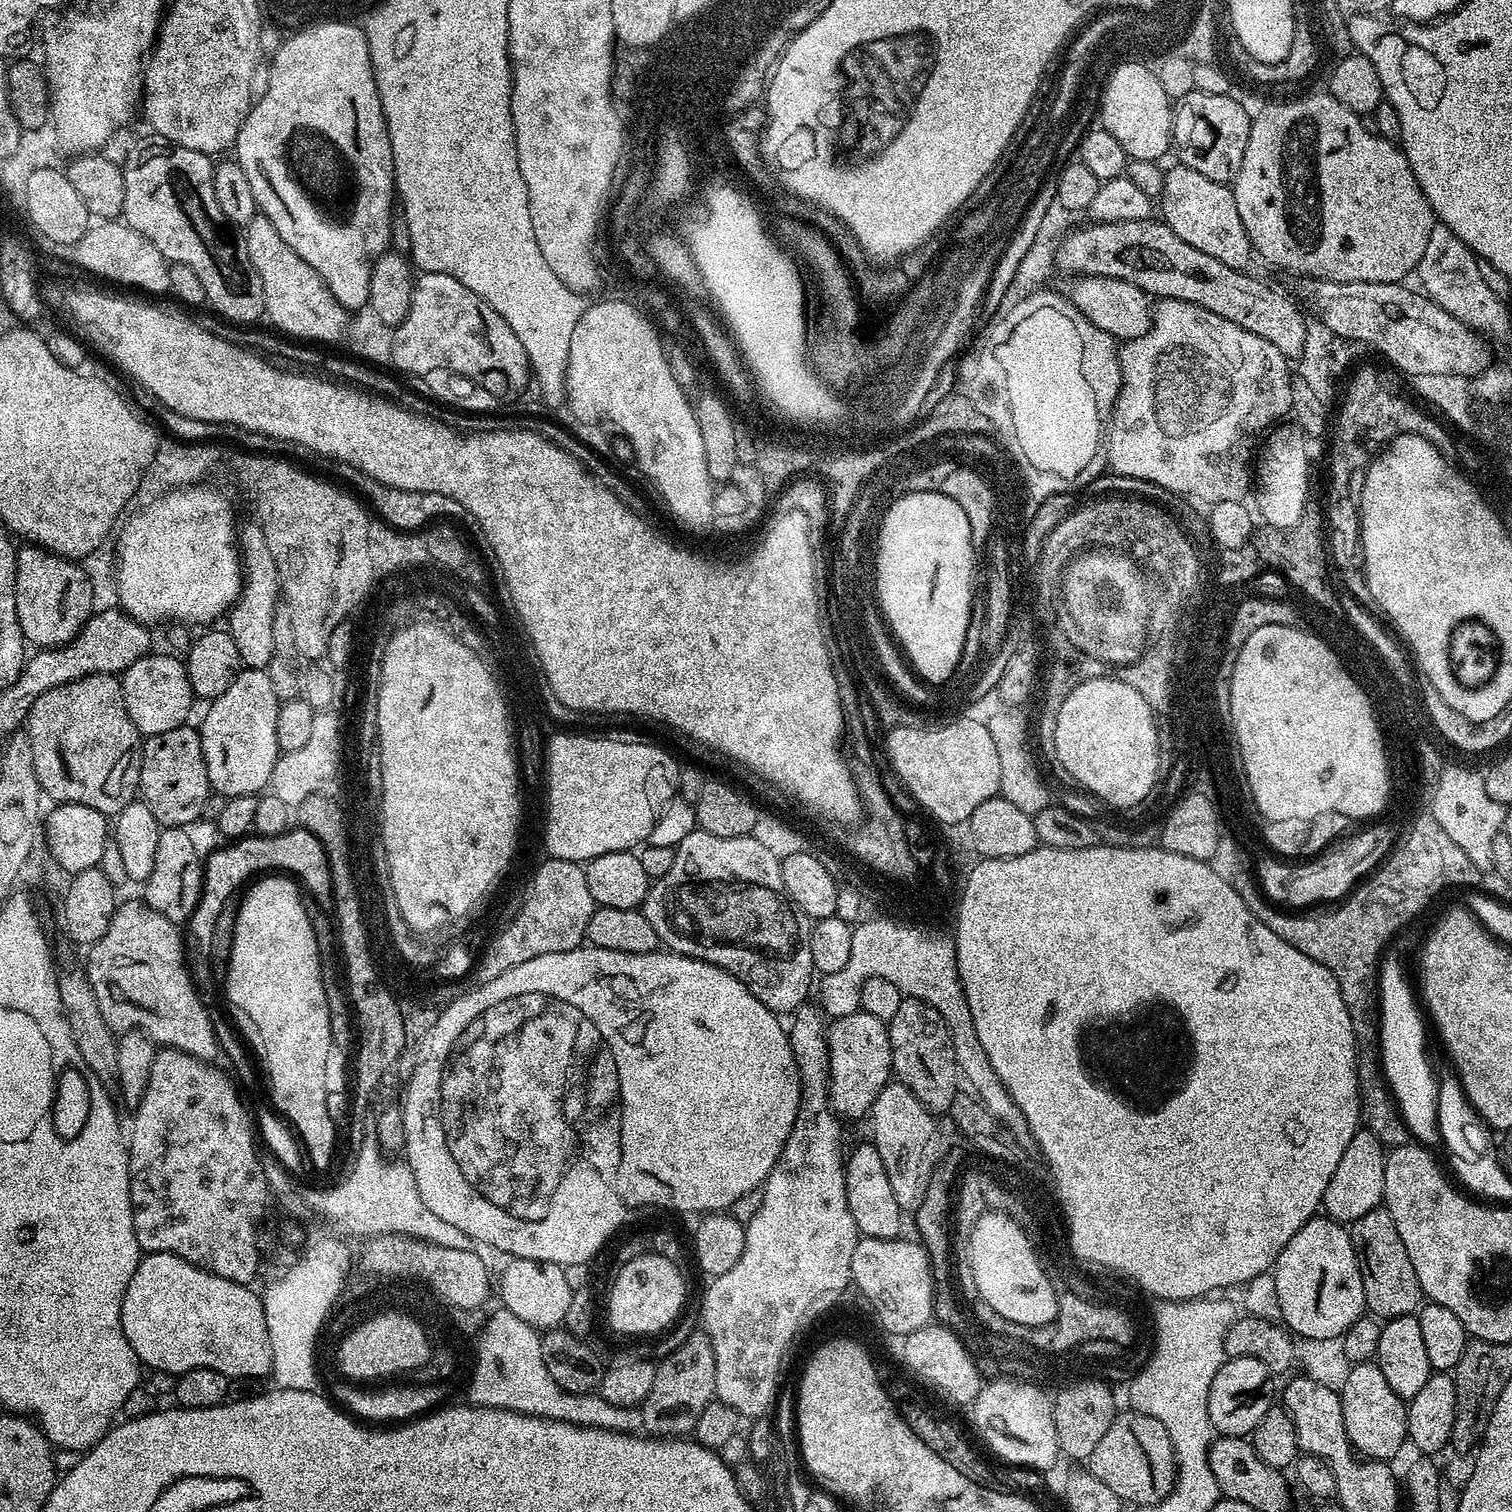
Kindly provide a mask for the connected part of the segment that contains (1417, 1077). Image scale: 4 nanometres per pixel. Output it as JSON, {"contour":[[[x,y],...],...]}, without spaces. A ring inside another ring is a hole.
{"contour":[[[1388,968],[1378,976],[1378,1012],[1380,1008],[1380,1028],[1378,1024],[1378,1036],[1380,1032],[1380,1064],[1384,1067],[1384,1076],[1392,1087],[1390,1093],[1404,1125],[1408,1128],[1409,1137],[1421,1146],[1433,1146],[1441,1143],[1439,1119],[1436,1116],[1438,1080],[1432,1077],[1432,1068],[1424,1057],[1424,1020],[1420,1017],[1421,1005],[1418,996],[1408,989],[1408,980],[1396,968]]]}

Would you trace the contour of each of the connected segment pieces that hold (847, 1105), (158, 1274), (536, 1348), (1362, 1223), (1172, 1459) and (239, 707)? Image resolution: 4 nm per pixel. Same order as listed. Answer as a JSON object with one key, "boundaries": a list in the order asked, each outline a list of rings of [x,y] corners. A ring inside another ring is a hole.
{"boundaries":[[[[863,1010],[851,1012],[849,1016],[842,1016],[831,1021],[827,1029],[828,1037],[828,1099],[832,1105],[832,1111],[837,1117],[864,1116],[867,1117],[872,1111],[872,1103],[876,1096],[889,1083],[893,1075],[892,1051],[888,1041],[888,1029],[885,1021],[879,1020],[874,1014]]],[[[169,1252],[147,1253],[131,1276],[131,1280],[127,1284],[126,1294],[123,1295],[123,1306],[120,1311],[123,1333],[126,1334],[127,1341],[130,1342],[131,1348],[139,1357],[141,1363],[152,1370],[168,1371],[171,1374],[180,1375],[183,1372],[189,1372],[191,1369],[206,1368],[218,1370],[219,1373],[229,1379],[238,1377],[264,1378],[272,1371],[273,1347],[270,1346],[269,1331],[266,1329],[263,1299],[258,1292],[254,1293],[252,1290],[249,1285],[230,1282],[229,1279],[214,1275],[212,1272],[203,1271],[201,1268],[194,1267],[184,1259],[180,1259]]],[[[504,1307],[485,1332],[480,1351],[480,1367],[476,1372],[476,1383],[473,1390],[467,1390],[466,1396],[473,1405],[482,1408],[505,1408],[511,1412],[521,1412],[527,1416],[543,1416],[545,1420],[561,1420],[567,1424],[578,1424],[581,1428],[610,1428],[613,1432],[636,1434],[643,1429],[644,1413],[639,1407],[619,1408],[611,1404],[600,1394],[577,1394],[562,1390],[558,1382],[546,1370],[546,1362],[542,1362],[541,1333],[530,1327],[518,1314],[510,1314]]],[[[1383,1206],[1375,1208],[1350,1225],[1350,1235],[1362,1274],[1365,1309],[1373,1317],[1385,1321],[1413,1315],[1421,1307],[1425,1294],[1420,1288],[1418,1274],[1414,1274],[1410,1254],[1406,1254],[1406,1246],[1394,1227],[1394,1218],[1390,1218]]],[[[1135,1410],[1127,1411],[1121,1411],[1117,1415],[1116,1419],[1112,1421],[1110,1430],[1106,1430],[1106,1434],[1099,1440],[1098,1446],[1094,1446],[1094,1454],[1088,1456],[1086,1468],[1087,1471],[1094,1474],[1094,1478],[1098,1478],[1098,1482],[1110,1486],[1110,1490],[1114,1490],[1114,1494],[1118,1494],[1118,1498],[1125,1505],[1157,1504],[1160,1500],[1165,1500],[1176,1486],[1176,1451],[1172,1448],[1166,1426],[1162,1426],[1162,1422],[1158,1422],[1158,1418],[1143,1416],[1141,1412]]],[[[244,668],[226,686],[226,690],[207,705],[208,713],[198,724],[202,754],[208,771],[208,783],[219,795],[225,798],[260,794],[269,787],[272,771],[281,755],[278,746],[278,710],[281,700],[274,694],[274,685],[263,668]]]]}

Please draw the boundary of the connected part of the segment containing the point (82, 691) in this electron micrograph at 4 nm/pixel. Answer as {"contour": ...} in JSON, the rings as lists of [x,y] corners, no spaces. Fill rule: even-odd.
{"contour":[[[115,675],[111,676],[87,676],[78,678],[74,682],[66,682],[54,690],[46,690],[34,703],[32,709],[28,711],[26,721],[26,731],[28,733],[28,745],[32,751],[33,770],[40,783],[40,791],[45,797],[53,796],[53,801],[62,804],[81,804],[90,806],[90,810],[98,810],[103,816],[112,818],[117,812],[121,812],[126,805],[133,803],[137,799],[140,787],[140,750],[142,747],[142,737],[140,731],[130,722],[130,714],[126,714],[126,702],[122,698],[122,686]]]}

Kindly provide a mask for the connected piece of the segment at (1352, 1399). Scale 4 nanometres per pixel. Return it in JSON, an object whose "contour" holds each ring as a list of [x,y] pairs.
{"contour":[[[1375,1362],[1351,1365],[1349,1378],[1339,1394],[1338,1416],[1344,1421],[1349,1445],[1370,1460],[1388,1462],[1393,1459],[1391,1456],[1398,1455],[1408,1440],[1408,1410],[1405,1401],[1390,1390],[1380,1367]]]}

